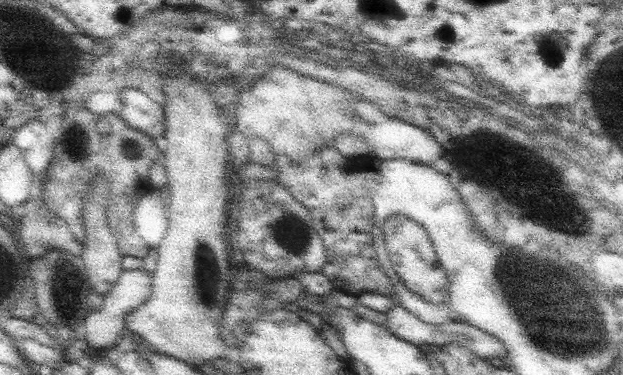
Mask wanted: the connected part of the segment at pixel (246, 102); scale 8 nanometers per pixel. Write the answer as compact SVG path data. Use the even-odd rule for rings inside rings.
M284 61L258 77L250 89L238 93L234 109L234 131L240 131L248 143L252 139L264 139L272 153L282 153L290 161L306 161L324 147L330 147L336 137L346 135L358 123L354 103L360 101L356 93L348 93L338 85L322 83L312 77L302 77L292 71Z

